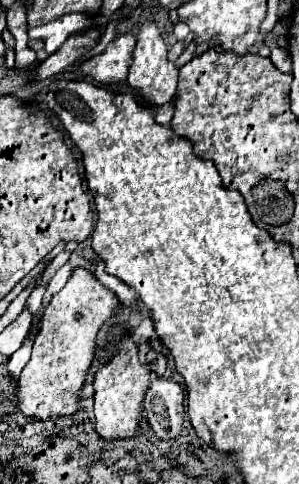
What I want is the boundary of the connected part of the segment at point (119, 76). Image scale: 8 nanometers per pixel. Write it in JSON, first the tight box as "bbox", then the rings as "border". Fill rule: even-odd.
{"bbox":[82,35,136,83],"border":[[[118,35],[112,43],[108,43],[104,53],[94,55],[84,63],[82,73],[100,83],[126,81],[128,67],[132,63],[132,47],[136,45],[134,39],[134,35]]]}

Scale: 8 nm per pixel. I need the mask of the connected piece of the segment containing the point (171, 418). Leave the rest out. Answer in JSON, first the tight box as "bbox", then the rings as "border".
{"bbox":[142,375,184,439],"border":[[[152,375],[142,411],[160,439],[174,439],[180,435],[184,413],[182,399],[184,391],[176,381]]]}

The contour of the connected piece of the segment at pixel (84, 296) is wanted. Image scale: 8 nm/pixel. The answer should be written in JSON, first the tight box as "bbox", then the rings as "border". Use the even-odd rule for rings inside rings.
{"bbox":[18,269,118,419],"border":[[[76,269],[64,289],[50,301],[42,317],[42,327],[36,335],[32,357],[26,363],[20,381],[18,397],[20,411],[28,417],[48,419],[54,415],[72,415],[78,411],[76,395],[84,383],[84,375],[94,355],[94,339],[100,325],[116,311],[118,299],[86,269]]]}

